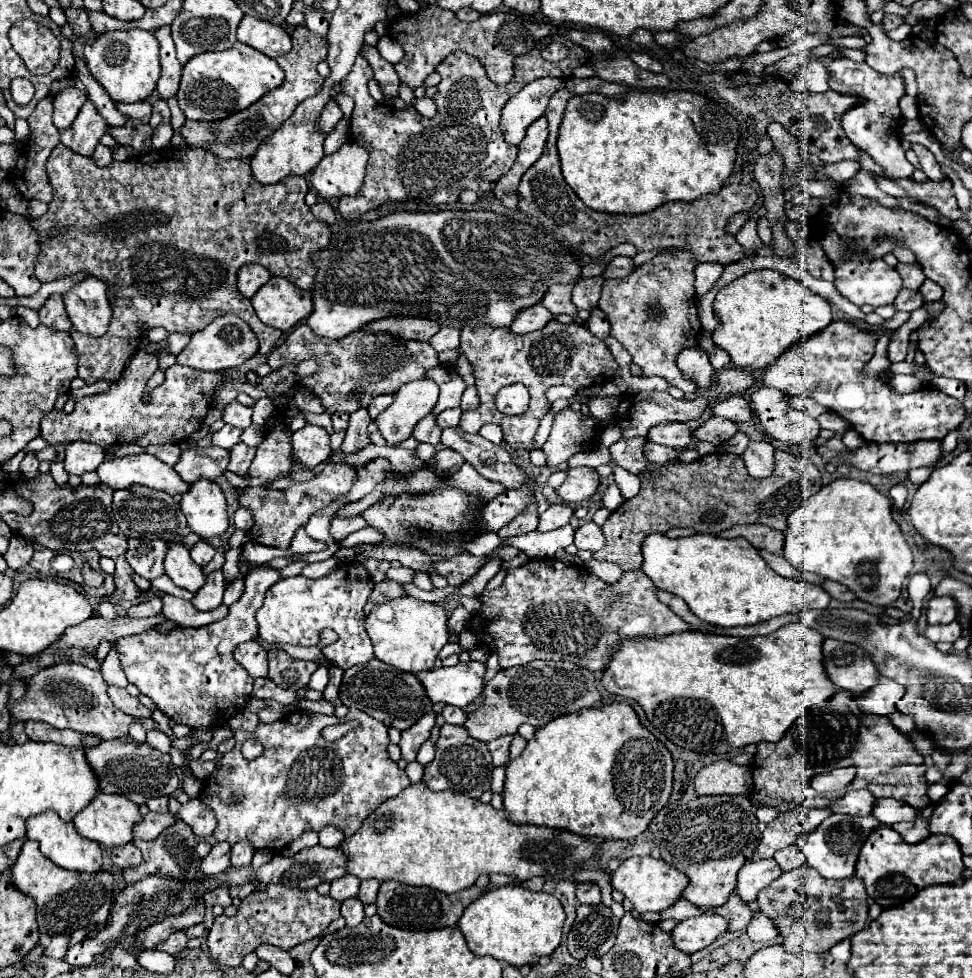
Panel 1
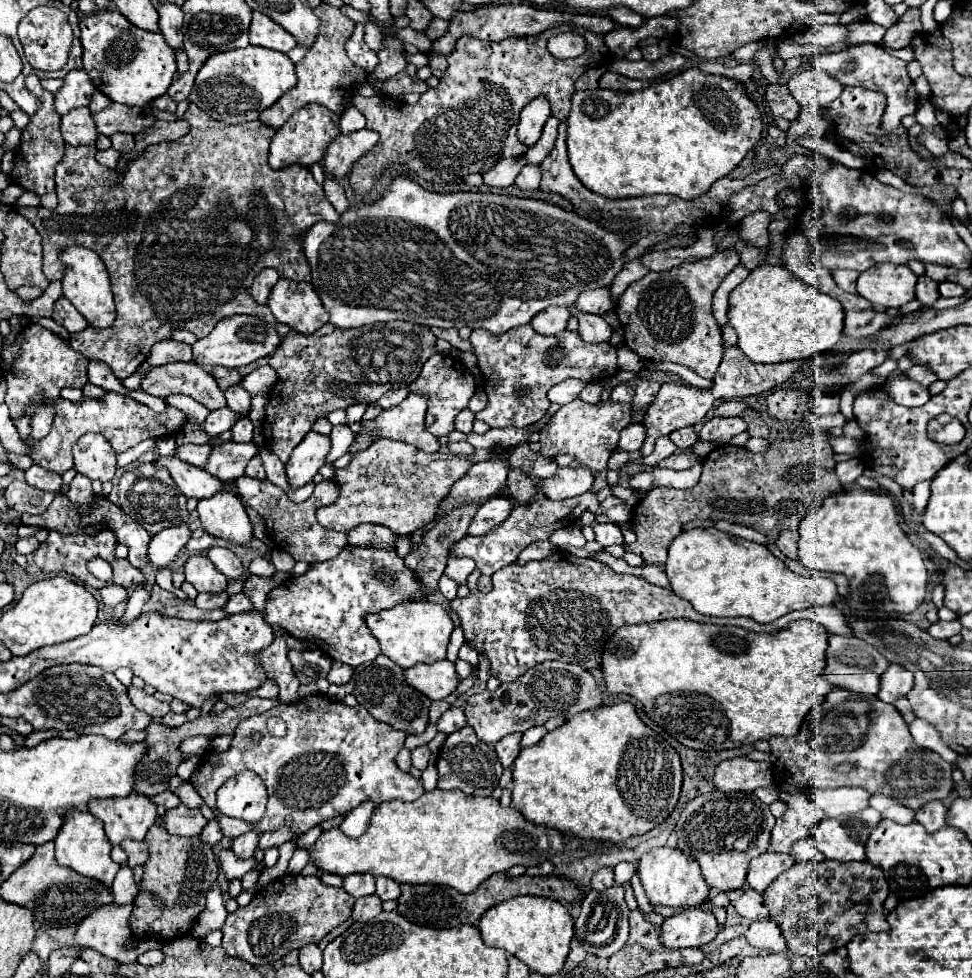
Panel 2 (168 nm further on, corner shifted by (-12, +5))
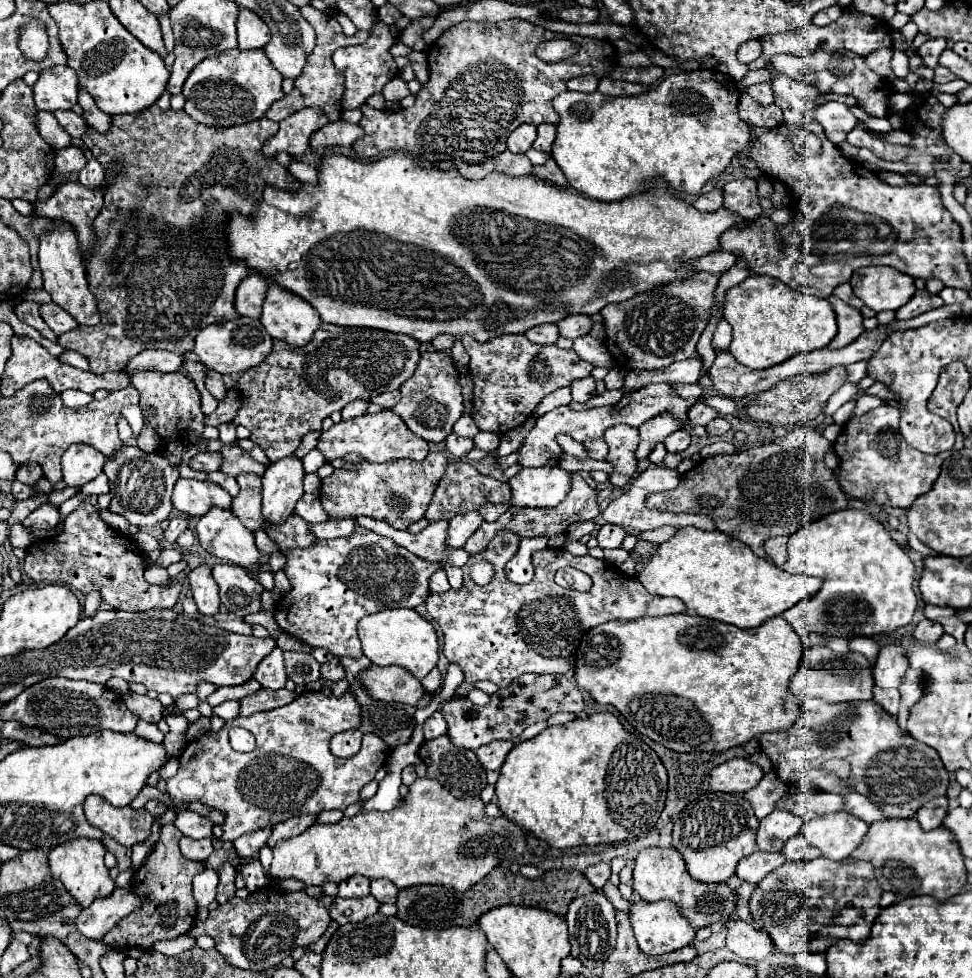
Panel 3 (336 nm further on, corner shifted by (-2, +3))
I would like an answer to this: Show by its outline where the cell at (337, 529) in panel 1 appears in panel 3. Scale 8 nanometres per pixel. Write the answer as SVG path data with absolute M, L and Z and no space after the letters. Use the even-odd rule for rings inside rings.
M358 453L346 455L344 461L354 463L354 469L334 469L334 473L322 479L320 501L328 513L328 521L340 521L348 517L372 517L388 521L394 529L408 529L414 521L422 519L426 505L434 495L446 467L446 453L430 453L422 463L410 459L396 459L386 463L370 463Z

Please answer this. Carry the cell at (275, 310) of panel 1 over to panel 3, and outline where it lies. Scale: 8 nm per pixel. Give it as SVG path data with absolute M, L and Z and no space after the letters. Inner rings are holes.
M270 283L260 323L270 337L282 339L288 345L302 347L310 341L322 321L318 311L310 303L302 301L302 297L282 289L278 283Z

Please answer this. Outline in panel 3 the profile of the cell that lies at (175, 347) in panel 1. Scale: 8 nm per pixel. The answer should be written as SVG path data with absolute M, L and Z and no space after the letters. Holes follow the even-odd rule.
M146 349L142 353L138 353L130 365L126 367L128 373L134 371L162 371L162 373L172 373L178 371L182 365L182 357L170 351L162 351L162 349Z

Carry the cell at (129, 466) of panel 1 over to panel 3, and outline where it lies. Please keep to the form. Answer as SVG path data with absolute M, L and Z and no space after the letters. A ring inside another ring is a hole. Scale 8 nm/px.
M178 479L174 493L172 493L172 505L192 517L200 517L210 509L212 505L218 507L230 507L232 497L220 487L210 481L196 481L196 479Z

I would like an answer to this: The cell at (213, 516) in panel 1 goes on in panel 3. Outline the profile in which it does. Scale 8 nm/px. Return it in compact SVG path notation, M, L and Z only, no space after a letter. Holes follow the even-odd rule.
M216 505L208 509L208 513L198 519L196 535L200 545L214 557L248 571L258 569L260 551L254 545L254 535L230 509Z

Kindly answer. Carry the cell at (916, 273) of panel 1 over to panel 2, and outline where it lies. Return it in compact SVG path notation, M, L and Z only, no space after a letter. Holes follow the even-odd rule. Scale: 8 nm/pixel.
M920 277L918 279L918 285L916 285L916 299L924 305L924 307L930 307L934 305L934 301L940 297L938 293L938 283L932 281L930 277Z

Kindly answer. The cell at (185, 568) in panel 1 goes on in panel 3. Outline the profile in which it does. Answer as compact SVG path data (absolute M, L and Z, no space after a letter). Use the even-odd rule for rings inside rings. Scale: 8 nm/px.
M200 565L192 571L188 571L186 581L188 581L190 591L194 595L194 601L198 605L198 613L214 615L220 607L220 597L218 597L218 585L212 579L210 567Z

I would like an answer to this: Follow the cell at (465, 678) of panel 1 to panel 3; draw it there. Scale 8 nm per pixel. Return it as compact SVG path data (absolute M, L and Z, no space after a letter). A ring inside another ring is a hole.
M372 665L366 673L360 673L360 681L368 693L380 701L398 701L418 705L424 697L424 687L410 671L402 667L376 667Z

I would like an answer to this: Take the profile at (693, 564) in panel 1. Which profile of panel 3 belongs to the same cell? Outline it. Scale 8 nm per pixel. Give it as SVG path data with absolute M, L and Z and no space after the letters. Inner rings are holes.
M682 527L672 539L662 543L654 553L654 557L644 567L644 571L638 575L638 579L652 595L682 599L684 605L688 607L688 613L692 615L696 613L706 619L732 623L740 629L752 629L762 625L766 619L776 617L786 609L790 609L792 605L800 603L802 599L816 595L822 587L822 581L818 577L790 575L784 569L778 569L776 565L756 557L748 545L736 541L734 537L722 531L702 531L696 527Z

